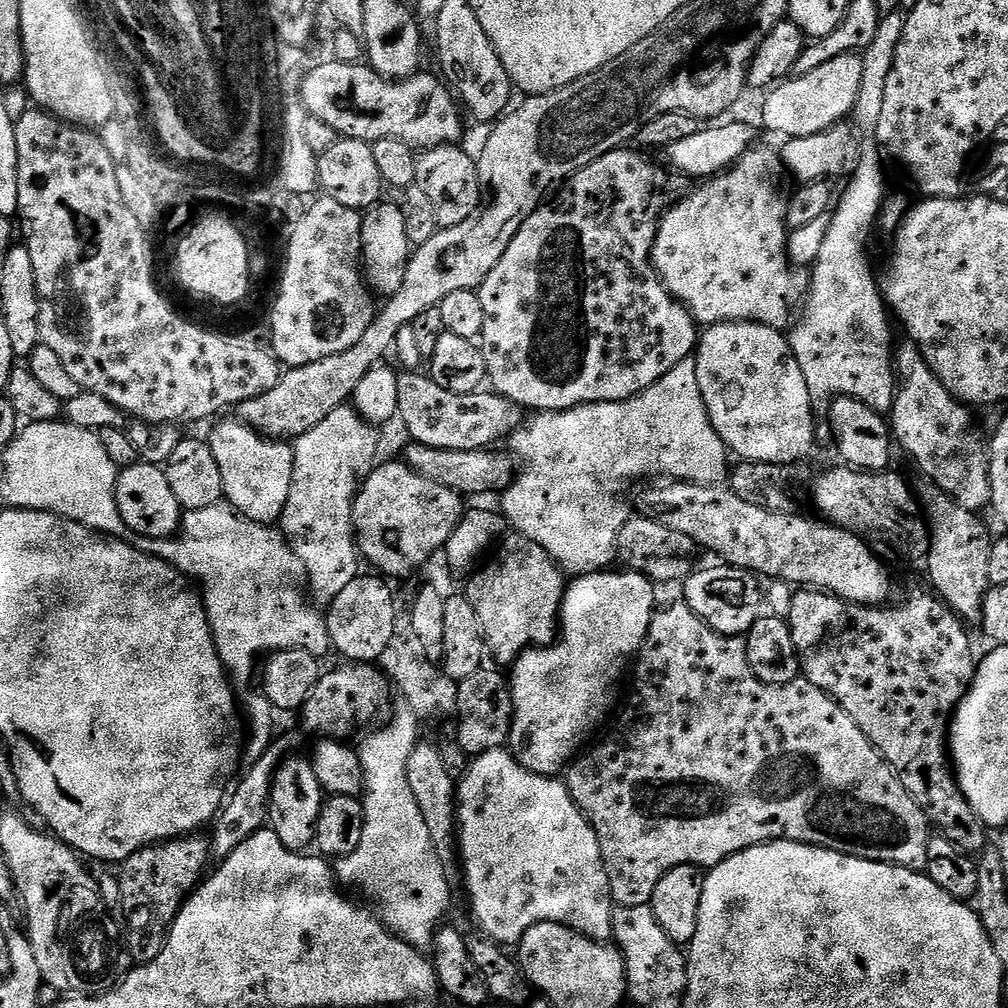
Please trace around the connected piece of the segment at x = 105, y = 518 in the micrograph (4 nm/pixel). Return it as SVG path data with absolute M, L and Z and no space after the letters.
M59 419L28 422L3 449L2 462L6 466L2 488L7 507L52 512L116 540L133 539L134 533L122 522L116 505L118 469L97 433Z

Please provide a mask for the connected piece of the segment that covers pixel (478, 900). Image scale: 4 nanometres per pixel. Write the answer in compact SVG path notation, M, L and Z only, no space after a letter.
M499 747L490 749L488 752L484 752L480 755L477 755L475 759L469 763L468 767L464 769L462 775L459 777L457 786L456 786L456 822L458 825L458 860L462 865L462 872L464 868L464 888L468 891L468 904L472 907L472 916L474 919L480 923L479 931L483 933L485 937L489 940L495 940L497 944L501 946L512 946L519 945L520 939L524 936L524 932L530 926L535 924L540 924L542 921L554 922L555 924L561 924L567 928L573 928L576 932L581 932L584 936L589 936L591 940L599 940L601 942L608 942L613 939L612 935L612 913L614 911L614 905L612 903L612 891L610 890L610 878L606 878L606 866L602 862L602 850L598 846L598 834L594 834L592 829L592 823L585 818L585 816L580 812L580 807L574 802L574 798L570 793L568 793L567 783L563 779L553 778L550 776L539 776L534 774L530 770L526 770L526 766L522 766L517 760L512 757L511 751L507 747Z

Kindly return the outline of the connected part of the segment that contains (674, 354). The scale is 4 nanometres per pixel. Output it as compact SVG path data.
M625 146L622 148L616 148L613 152L607 152L602 154L597 160L591 160L584 168L577 168L575 172L571 173L563 181L560 193L556 197L553 195L548 203L536 209L535 212L531 212L522 223L520 223L520 229L514 234L512 241L506 246L506 252L502 254L502 258L498 258L498 264L494 266L483 282L480 283L479 293L480 302L482 304L482 330L478 337L479 347L484 354L484 361L486 362L486 370L488 371L486 380L490 385L491 391L498 393L500 396L505 396L512 404L519 406L521 409L535 410L536 412L564 412L567 408L577 408L579 404L597 404L598 402L612 402L614 400L629 400L631 396L638 396L640 393L646 391L654 382L658 382L661 376L665 376L670 370L674 370L674 366L678 366L678 362L682 362L686 357L693 355L694 349L698 343L698 325L693 320L692 315L688 312L687 308L680 303L676 297L668 293L668 287L664 285L664 281L656 275L655 268L652 267L652 261L650 259L652 254L652 239L656 237L656 226L660 223L661 216L664 215L666 209L669 207L670 199L668 200L668 176L651 160L648 155L643 151L637 150L632 146Z

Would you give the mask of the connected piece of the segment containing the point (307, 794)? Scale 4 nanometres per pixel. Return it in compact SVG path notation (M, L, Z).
M292 754L281 760L272 775L272 800L268 803L268 820L272 832L278 834L284 848L303 853L307 849L304 847L315 841L318 814L325 799L326 793L314 774L311 759L299 760Z

